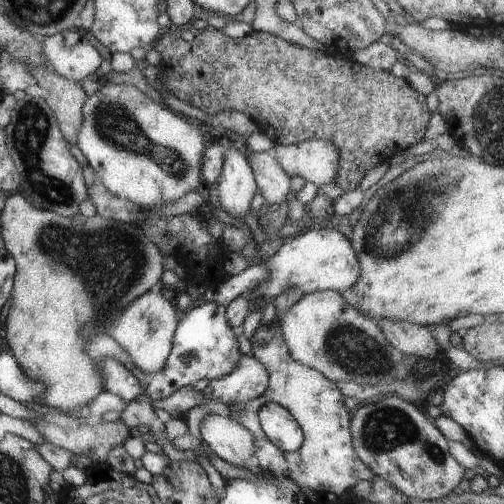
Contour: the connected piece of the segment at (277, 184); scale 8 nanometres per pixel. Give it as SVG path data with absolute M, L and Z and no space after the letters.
M248 151L246 154L249 155L250 166L266 203L280 205L286 202L286 196L291 192L291 178L283 171L279 160L268 151Z

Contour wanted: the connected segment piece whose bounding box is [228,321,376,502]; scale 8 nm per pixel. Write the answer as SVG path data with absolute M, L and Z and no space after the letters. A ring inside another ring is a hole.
M276 321L269 326L258 327L251 345L254 357L268 369L268 386L260 396L228 406L232 409L232 419L254 435L259 470L270 472L278 479L293 480L301 488L301 492L310 498L314 498L314 494L320 494L323 500L333 502L337 502L342 494L354 488L360 480L372 482L376 474L356 454L351 435L351 418L344 405L345 396L340 392L339 384L327 379L321 372L295 361ZM266 403L282 405L299 422L304 442L298 450L282 452L266 436L259 419L259 410Z

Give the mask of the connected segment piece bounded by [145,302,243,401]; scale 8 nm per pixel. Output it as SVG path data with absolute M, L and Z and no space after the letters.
M199 302L184 313L180 313L177 329L173 336L173 347L160 374L151 376L145 388L146 394L154 400L168 398L173 392L186 385L193 385L202 378L208 380L229 375L243 355L238 349L238 332L226 318L226 307L216 303Z

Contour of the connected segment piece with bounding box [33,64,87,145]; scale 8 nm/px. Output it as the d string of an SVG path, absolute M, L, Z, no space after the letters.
M37 64L33 68L33 75L37 84L50 93L44 100L52 107L63 137L69 143L77 145L77 133L83 123L82 107L87 92L73 84L72 80L40 68Z

